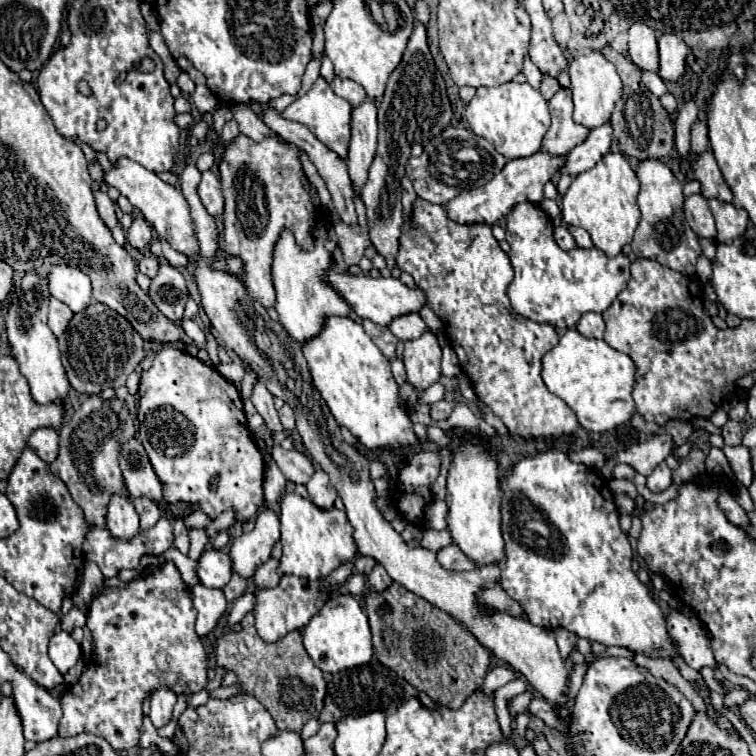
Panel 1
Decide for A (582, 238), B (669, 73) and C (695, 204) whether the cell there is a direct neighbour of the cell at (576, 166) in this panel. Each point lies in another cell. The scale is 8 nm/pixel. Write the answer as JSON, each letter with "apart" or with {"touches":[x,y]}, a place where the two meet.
{"A":"apart","B":"apart","C":"apart"}

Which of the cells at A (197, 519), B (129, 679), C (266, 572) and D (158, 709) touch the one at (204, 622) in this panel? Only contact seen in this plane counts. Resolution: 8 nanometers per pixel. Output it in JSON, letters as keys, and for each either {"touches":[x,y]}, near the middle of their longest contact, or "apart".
{"A":"apart","B":{"touches":[196,615]},"C":"apart","D":"apart"}

